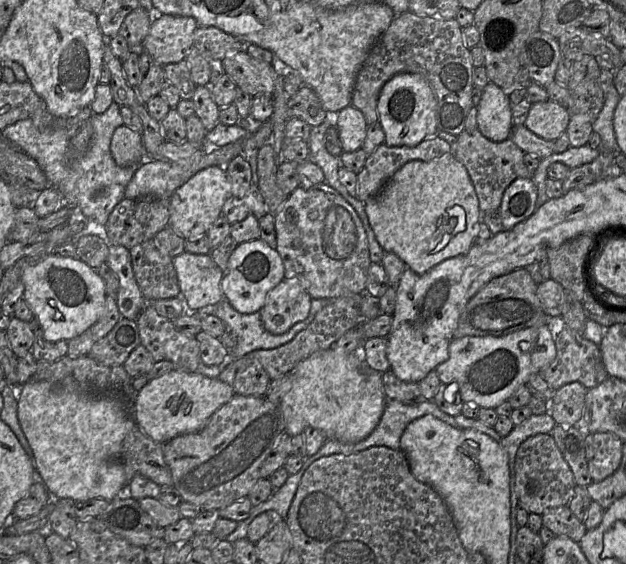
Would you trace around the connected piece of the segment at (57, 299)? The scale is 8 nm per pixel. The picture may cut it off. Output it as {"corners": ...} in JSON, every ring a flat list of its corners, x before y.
{"corners":[[48,254,41,261,26,266,20,276,26,300,39,319,44,337,49,342,69,341,91,327,103,314,106,287,100,275,79,258]]}

